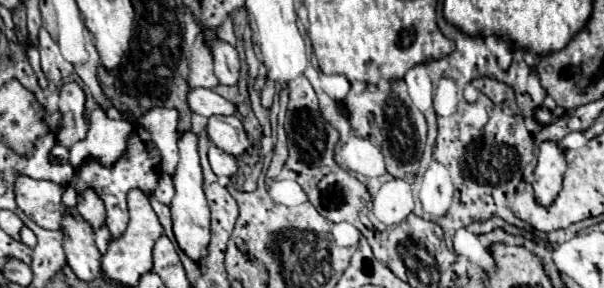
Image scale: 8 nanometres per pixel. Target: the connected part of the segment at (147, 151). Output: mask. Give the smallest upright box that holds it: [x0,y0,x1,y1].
[75,124,161,240]

